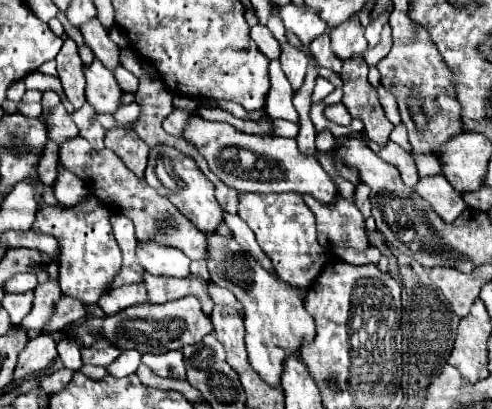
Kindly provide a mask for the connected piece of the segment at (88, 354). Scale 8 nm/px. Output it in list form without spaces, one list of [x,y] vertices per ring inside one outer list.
[[[98,341],[98,345],[92,345],[90,349],[82,349],[82,361],[86,365],[104,365],[106,367],[118,355],[120,355],[120,349],[106,345],[106,341]]]

